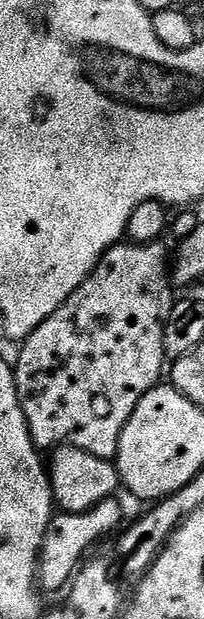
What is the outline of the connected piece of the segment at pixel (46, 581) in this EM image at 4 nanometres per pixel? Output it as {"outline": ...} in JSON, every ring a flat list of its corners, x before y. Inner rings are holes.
{"outline":[[111,498,100,502,92,508,84,512,63,512,59,511,54,517,50,519,50,525,46,531,46,537,42,543,42,554,38,557,38,582,43,593,49,592,61,593,63,589,69,585,70,581,74,579,74,573,78,571,80,565,87,559,89,550,93,544,98,544,105,538,109,532,117,533,119,531,118,523,122,520,122,504,118,498]]}

